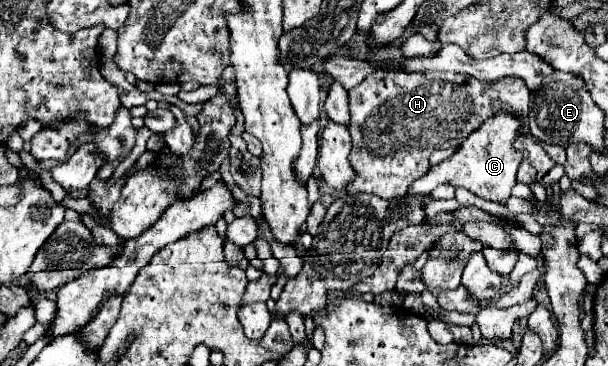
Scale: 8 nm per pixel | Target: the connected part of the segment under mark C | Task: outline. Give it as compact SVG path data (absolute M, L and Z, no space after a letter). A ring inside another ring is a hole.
M499 111L489 117L479 129L467 135L453 157L429 167L429 171L409 185L409 195L429 195L437 185L449 183L455 187L465 187L471 193L489 201L507 201L511 189L515 187L515 175L521 163L521 151L513 147L519 137L521 119L509 111Z

